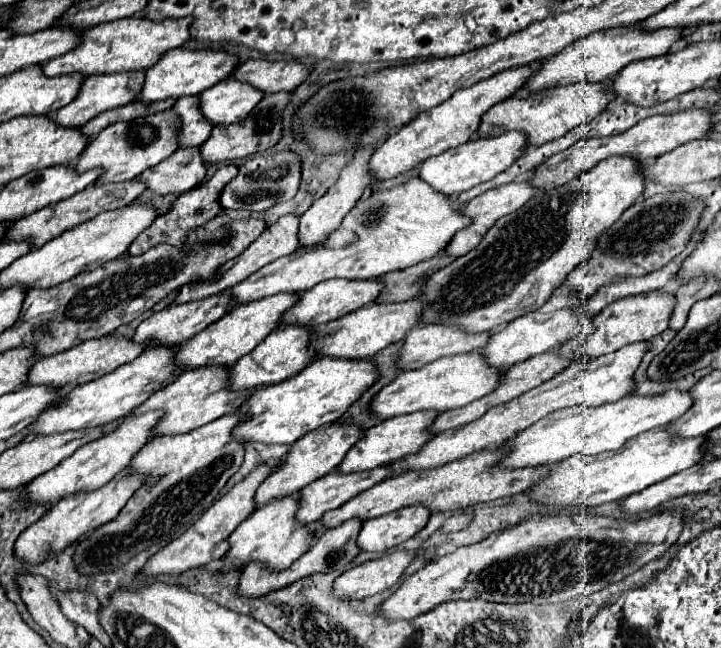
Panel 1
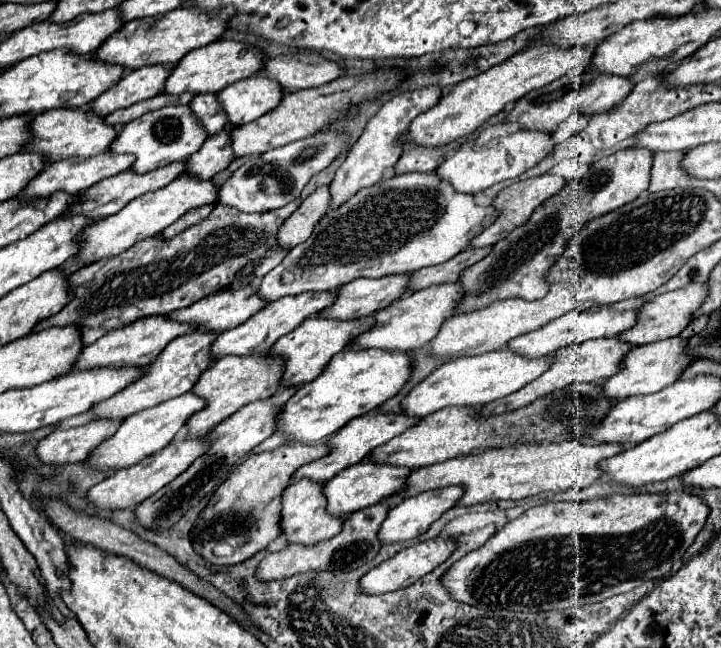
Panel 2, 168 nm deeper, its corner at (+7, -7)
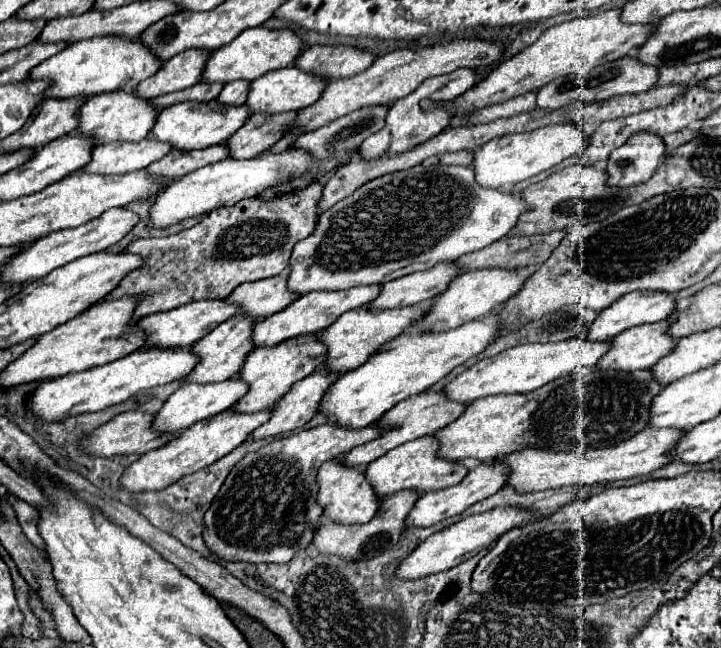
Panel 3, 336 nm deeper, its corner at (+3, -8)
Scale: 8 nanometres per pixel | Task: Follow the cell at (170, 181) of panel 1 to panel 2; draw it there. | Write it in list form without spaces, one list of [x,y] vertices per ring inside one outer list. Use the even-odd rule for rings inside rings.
[[[232,125],[224,127],[222,133],[208,137],[202,145],[202,149],[198,149],[196,153],[192,153],[192,157],[188,157],[188,161],[184,161],[186,175],[192,175],[196,179],[212,179],[216,173],[220,173],[222,169],[228,167],[228,163],[234,159],[230,143],[228,143],[228,131],[232,129]]]

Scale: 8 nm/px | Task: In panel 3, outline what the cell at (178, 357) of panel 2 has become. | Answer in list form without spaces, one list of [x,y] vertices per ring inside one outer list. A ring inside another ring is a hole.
[[[236,314],[234,318],[222,322],[220,326],[216,326],[208,336],[204,336],[200,342],[194,344],[194,352],[200,356],[200,362],[196,364],[196,368],[190,372],[190,376],[186,378],[188,382],[198,382],[198,384],[208,384],[208,382],[222,382],[228,378],[234,378],[244,364],[244,356],[250,354],[250,350],[254,348],[252,342],[252,326],[260,322],[248,314]]]

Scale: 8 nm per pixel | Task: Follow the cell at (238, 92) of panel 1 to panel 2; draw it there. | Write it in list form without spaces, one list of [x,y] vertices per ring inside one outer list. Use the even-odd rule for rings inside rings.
[[[256,73],[248,79],[228,85],[216,93],[216,99],[220,101],[228,123],[238,127],[274,109],[280,103],[282,95],[284,91],[280,91],[280,85],[276,85],[276,81],[270,81],[268,77]]]

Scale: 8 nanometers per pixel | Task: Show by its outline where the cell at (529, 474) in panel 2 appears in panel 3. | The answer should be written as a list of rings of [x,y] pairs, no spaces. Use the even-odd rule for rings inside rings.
[[[648,426],[634,438],[610,448],[602,448],[602,450],[574,448],[570,452],[548,452],[548,450],[526,448],[518,454],[506,456],[502,462],[510,468],[508,484],[518,492],[536,492],[536,490],[546,490],[546,488],[574,486],[574,484],[582,484],[582,486],[608,484],[616,480],[646,476],[666,466],[672,460],[668,458],[668,450],[672,450],[672,446],[680,442],[680,434],[684,434],[684,430],[652,430]]]

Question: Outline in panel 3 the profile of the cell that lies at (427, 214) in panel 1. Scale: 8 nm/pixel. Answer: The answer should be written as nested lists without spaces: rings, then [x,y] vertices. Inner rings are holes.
[[[418,164],[418,166],[412,166],[408,170],[402,170],[402,172],[392,172],[392,174],[384,174],[380,178],[374,178],[370,182],[366,182],[364,186],[360,186],[354,194],[350,194],[348,198],[340,200],[338,204],[334,204],[332,208],[328,208],[320,218],[318,218],[318,226],[314,228],[314,232],[306,238],[306,240],[300,240],[294,250],[292,250],[292,258],[290,258],[290,278],[288,278],[288,288],[292,292],[298,292],[298,294],[306,294],[306,292],[314,292],[314,290],[346,290],[346,288],[354,288],[354,286],[362,286],[362,284],[384,284],[386,280],[396,280],[400,276],[406,276],[406,274],[412,274],[412,272],[418,272],[418,270],[428,270],[432,268],[434,264],[438,262],[454,262],[456,258],[468,254],[468,252],[474,252],[474,250],[480,250],[504,236],[508,236],[514,228],[516,228],[516,222],[520,218],[520,214],[524,214],[528,210],[524,198],[514,198],[514,194],[510,192],[502,192],[502,190],[496,190],[496,188],[484,188],[484,186],[478,186],[476,180],[474,180],[474,168],[472,166],[444,166],[444,164]]]

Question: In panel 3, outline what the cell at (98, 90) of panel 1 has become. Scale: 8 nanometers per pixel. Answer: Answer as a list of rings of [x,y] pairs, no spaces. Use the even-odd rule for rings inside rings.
[[[186,50],[184,54],[166,60],[164,66],[154,76],[140,82],[134,92],[140,98],[152,100],[168,92],[184,90],[202,80],[202,72],[208,58],[210,54],[204,54],[204,50]]]

